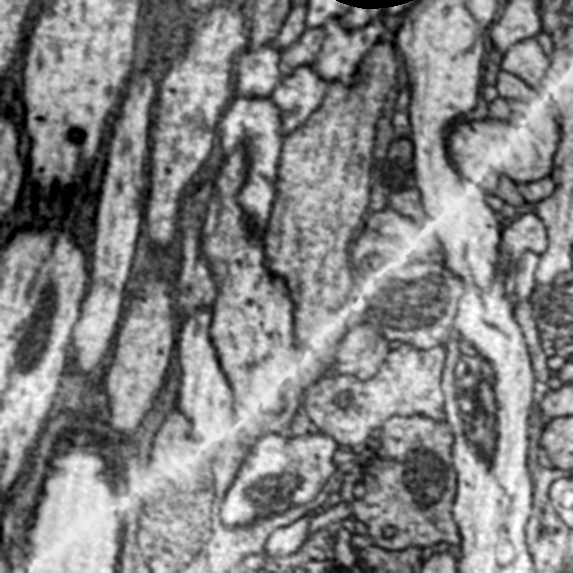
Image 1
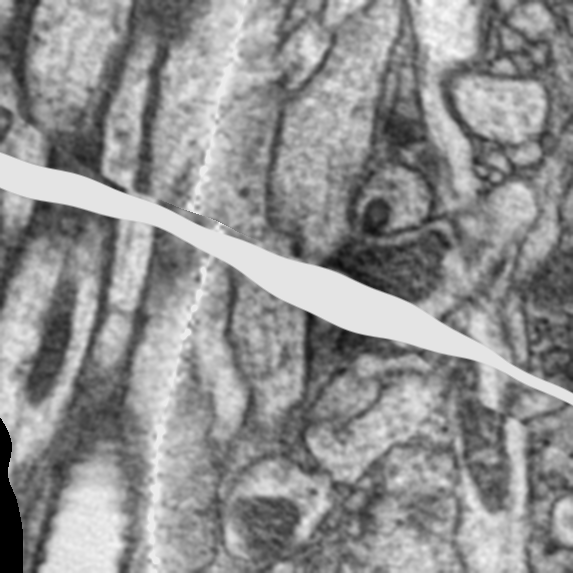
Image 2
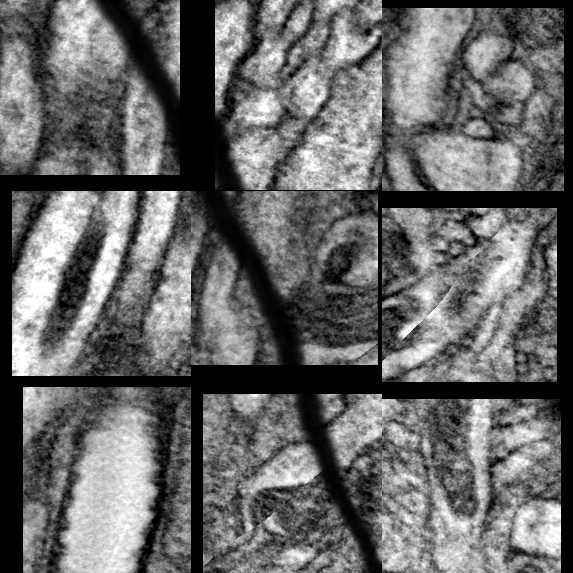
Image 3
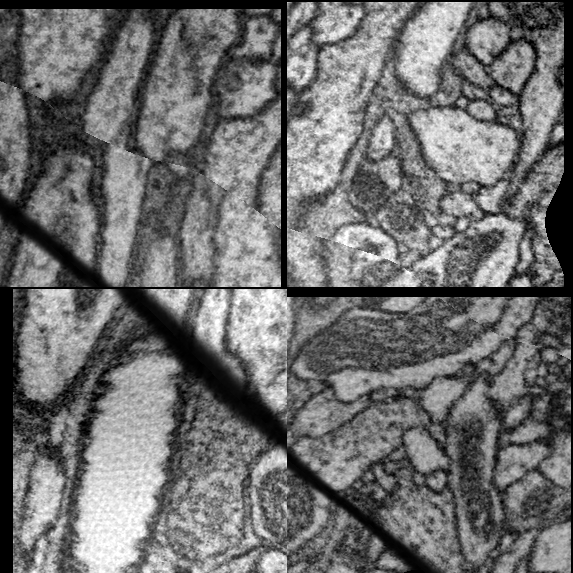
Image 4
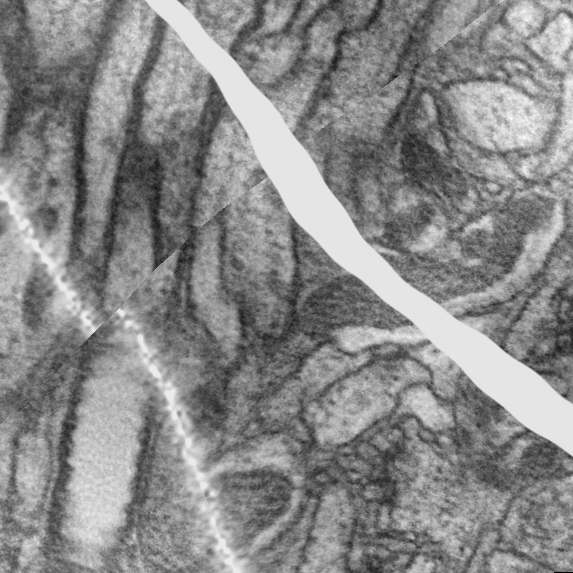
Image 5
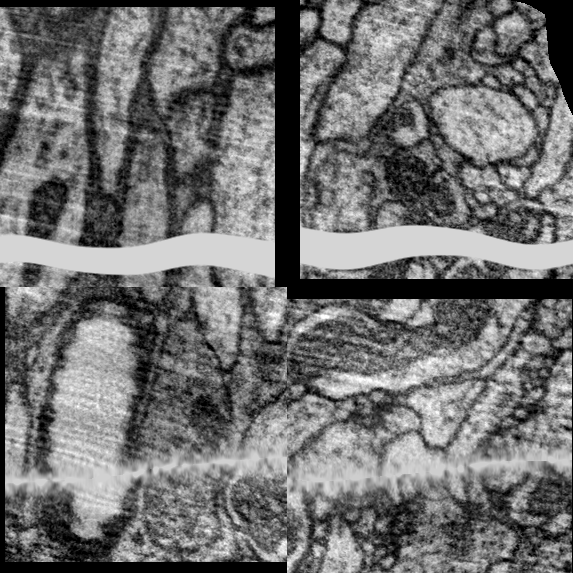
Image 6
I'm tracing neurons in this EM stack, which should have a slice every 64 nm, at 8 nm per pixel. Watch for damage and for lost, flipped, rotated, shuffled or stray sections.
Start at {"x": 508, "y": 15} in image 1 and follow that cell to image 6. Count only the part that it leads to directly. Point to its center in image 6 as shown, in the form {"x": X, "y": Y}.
{"x": 513, "y": 31}

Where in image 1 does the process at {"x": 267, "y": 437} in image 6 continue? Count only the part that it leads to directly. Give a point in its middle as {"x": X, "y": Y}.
{"x": 362, "y": 354}

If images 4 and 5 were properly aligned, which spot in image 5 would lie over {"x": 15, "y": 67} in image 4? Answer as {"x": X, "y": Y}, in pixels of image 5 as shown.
{"x": 17, "y": 61}

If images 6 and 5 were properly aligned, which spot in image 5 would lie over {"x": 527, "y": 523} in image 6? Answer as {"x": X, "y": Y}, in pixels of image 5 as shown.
{"x": 516, "y": 487}

